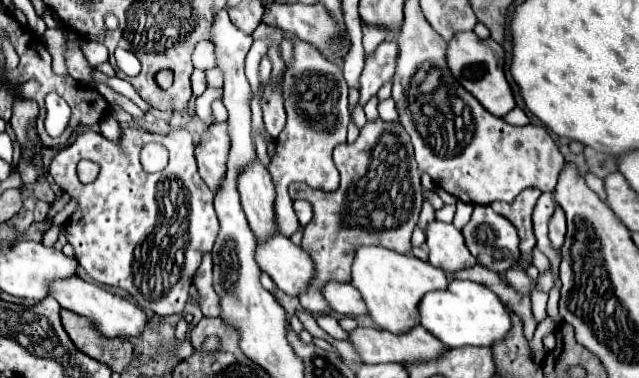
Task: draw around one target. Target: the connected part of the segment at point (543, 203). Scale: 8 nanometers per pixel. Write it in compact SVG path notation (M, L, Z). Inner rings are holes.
M543 193L539 199L537 199L537 215L533 211L533 225L537 223L537 229L535 231L535 237L537 237L537 249L543 251L549 259L551 259L551 265L555 269L555 277L557 277L557 265L559 265L559 257L555 251L551 251L551 245L549 245L549 239L547 239L547 225L549 225L549 219L553 217L555 209L557 209L557 203L555 203L555 195L553 193Z

